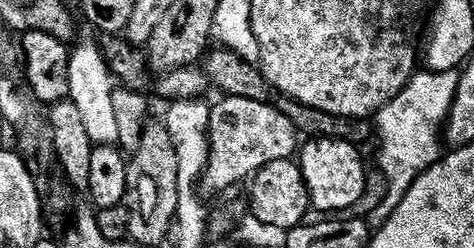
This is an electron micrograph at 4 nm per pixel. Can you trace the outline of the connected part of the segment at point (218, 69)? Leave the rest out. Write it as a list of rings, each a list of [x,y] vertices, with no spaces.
[[[223,48],[209,49],[206,57],[202,62],[205,79],[209,83],[212,82],[221,91],[221,95],[229,98],[241,98],[242,100],[258,100],[258,104],[266,104],[273,106],[278,112],[282,112],[282,116],[286,116],[286,120],[290,120],[290,124],[294,124],[294,128],[301,135],[307,136],[309,139],[314,138],[333,138],[334,140],[342,140],[353,144],[361,144],[368,137],[370,139],[374,134],[374,126],[371,121],[362,118],[339,118],[333,114],[322,112],[318,108],[310,108],[306,104],[302,104],[298,100],[288,98],[278,90],[273,90],[272,85],[264,78],[264,71],[257,68],[253,63],[242,60],[233,53],[232,50]]]

